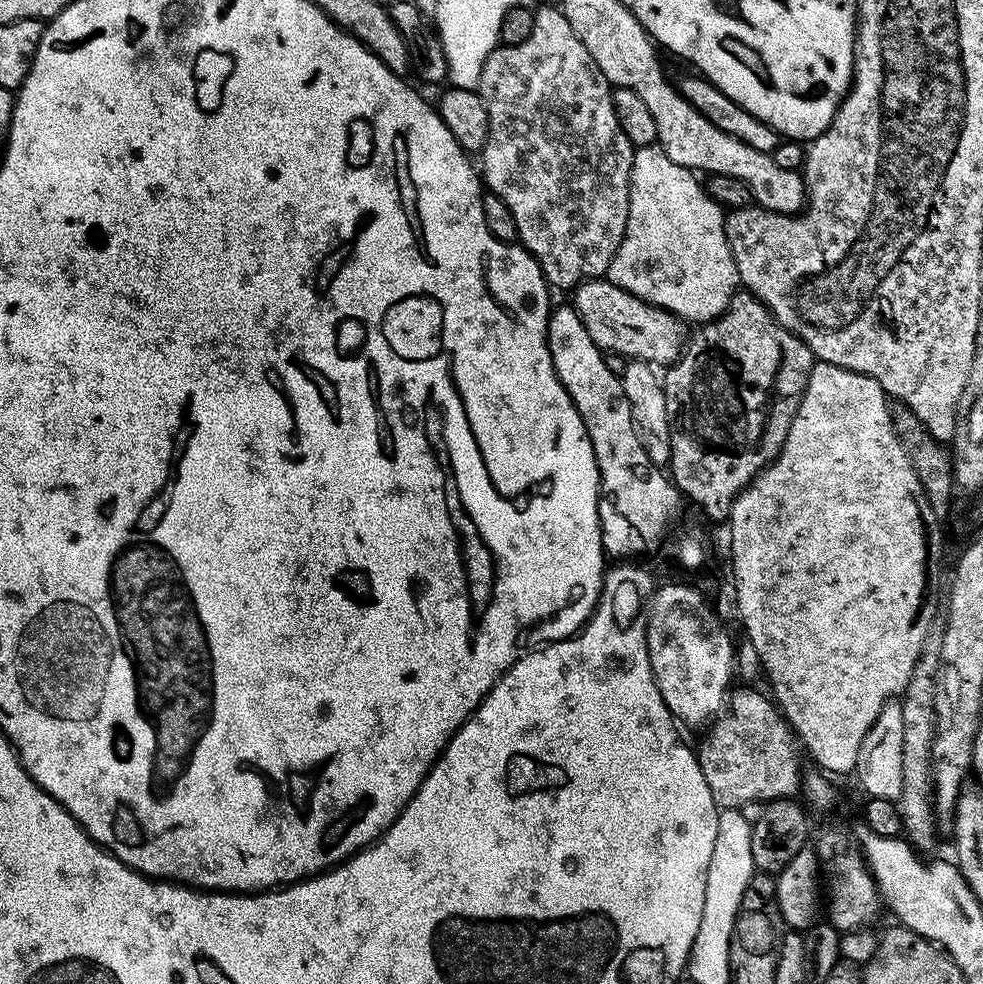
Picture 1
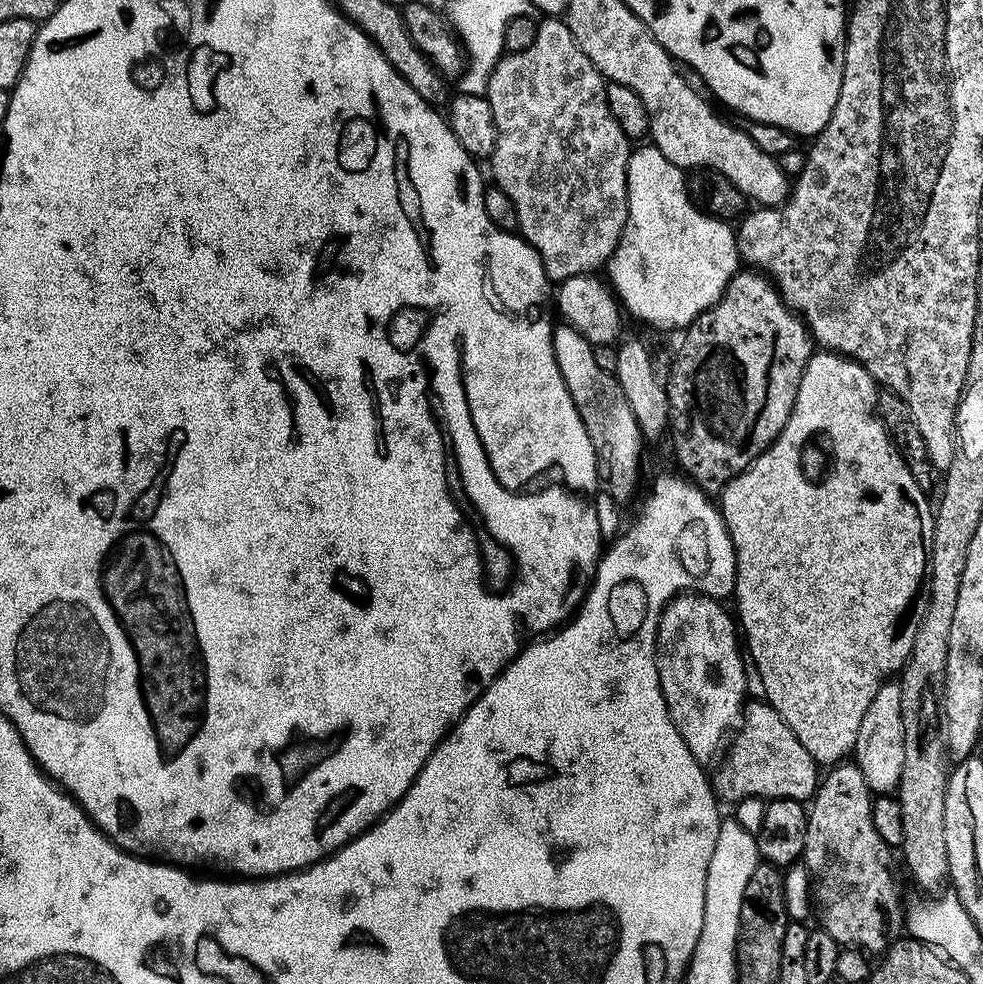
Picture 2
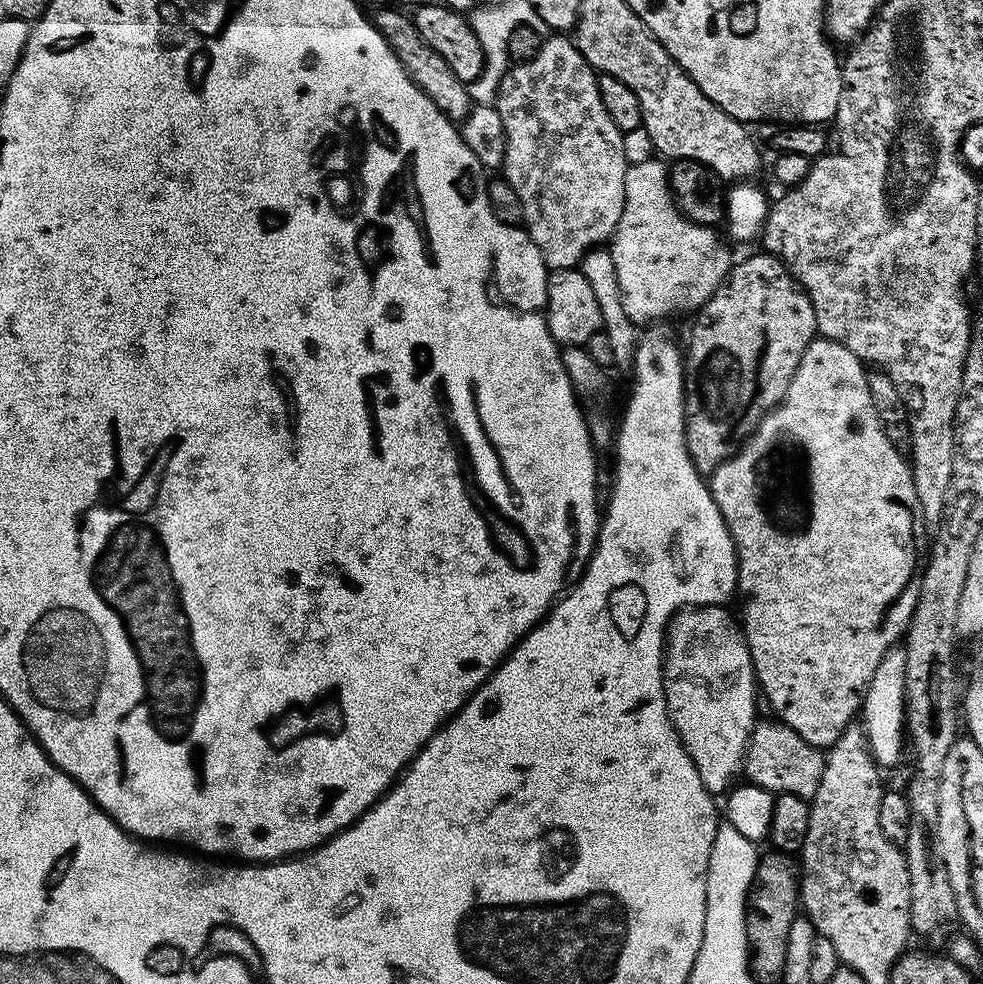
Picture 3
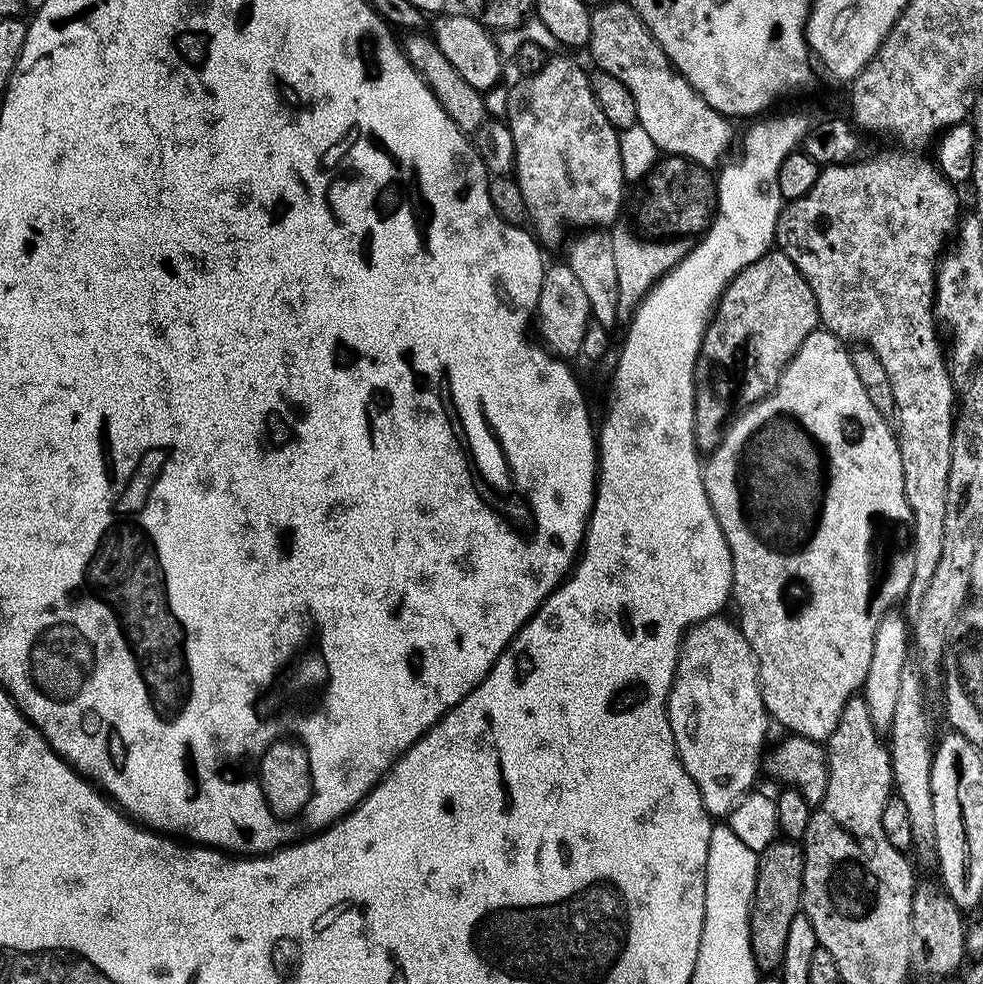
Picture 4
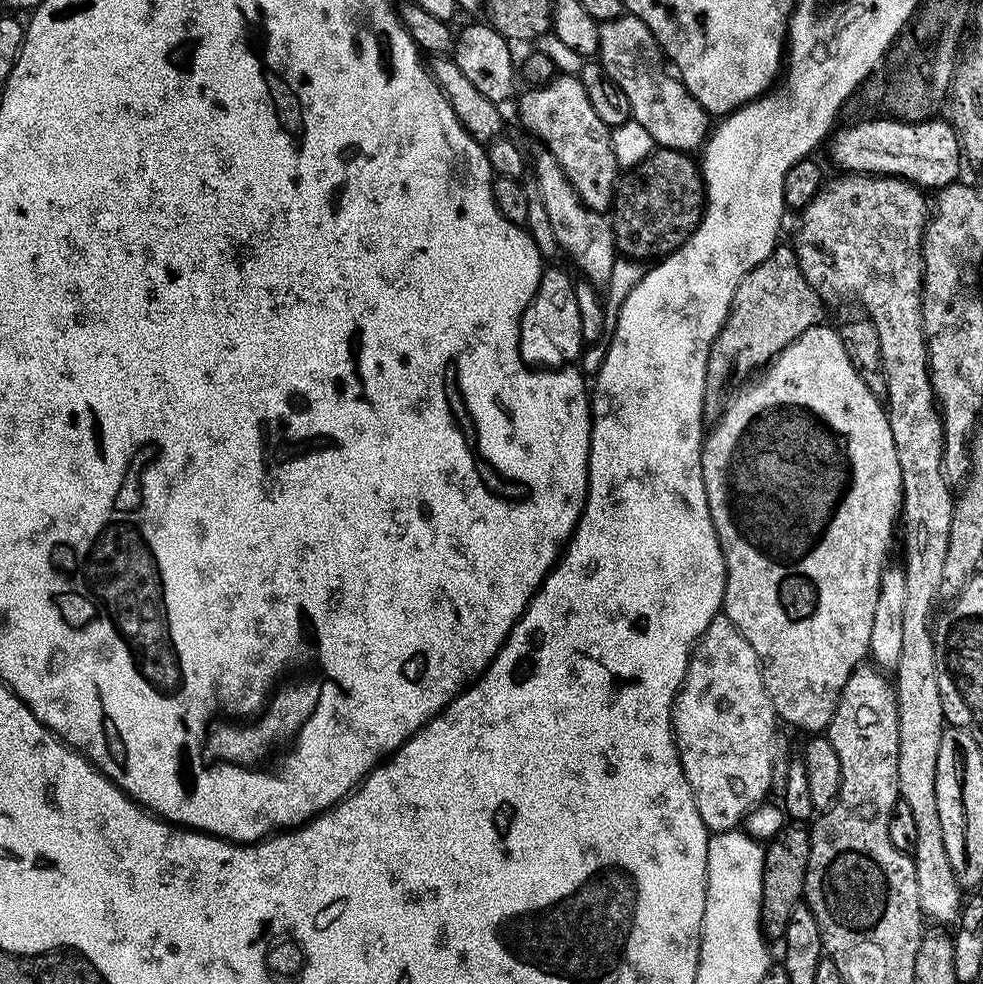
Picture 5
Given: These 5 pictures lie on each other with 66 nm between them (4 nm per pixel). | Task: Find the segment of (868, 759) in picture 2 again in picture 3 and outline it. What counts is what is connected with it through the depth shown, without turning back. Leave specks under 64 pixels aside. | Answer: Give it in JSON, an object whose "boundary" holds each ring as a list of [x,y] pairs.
{"boundary":[[[903,647],[892,648],[878,662],[874,678],[864,695],[862,705],[862,727],[868,739],[868,749],[881,769],[892,768],[900,760],[900,754],[906,750],[906,725],[904,722],[904,683],[906,682],[906,658]]]}

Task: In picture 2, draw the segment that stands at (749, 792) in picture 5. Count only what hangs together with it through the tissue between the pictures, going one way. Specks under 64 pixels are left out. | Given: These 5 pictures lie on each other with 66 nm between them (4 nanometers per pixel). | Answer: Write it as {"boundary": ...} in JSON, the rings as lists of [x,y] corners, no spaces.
{"boundary":[[[695,592],[675,596],[662,610],[656,631],[656,665],[668,713],[678,734],[682,734],[686,746],[690,746],[690,754],[694,754],[694,758],[705,766],[711,765],[712,755],[719,750],[720,743],[722,748],[726,737],[737,727],[746,703],[744,687],[748,684],[748,676],[744,673],[746,660],[742,655],[742,640],[738,635],[737,621],[733,613],[728,613],[720,604],[723,603],[719,599]]]}

